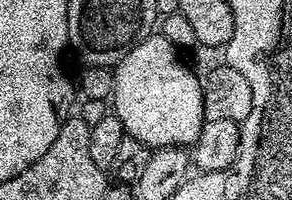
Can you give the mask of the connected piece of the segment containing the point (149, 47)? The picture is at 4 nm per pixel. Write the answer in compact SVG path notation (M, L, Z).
M151 35L129 49L112 69L112 112L126 128L128 137L135 137L151 150L169 145L193 146L207 120L199 74L194 74L178 56L179 50L171 41Z

